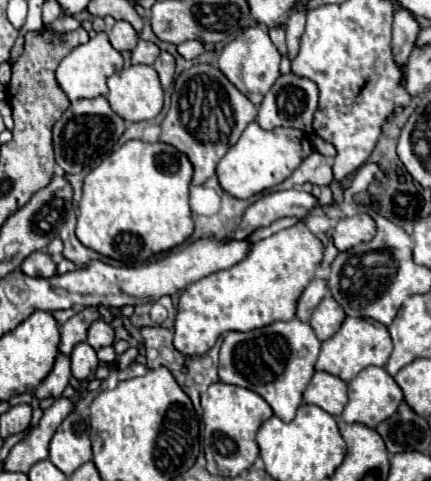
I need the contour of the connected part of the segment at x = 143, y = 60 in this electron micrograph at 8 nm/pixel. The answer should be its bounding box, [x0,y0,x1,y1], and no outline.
[132,40,160,64]

